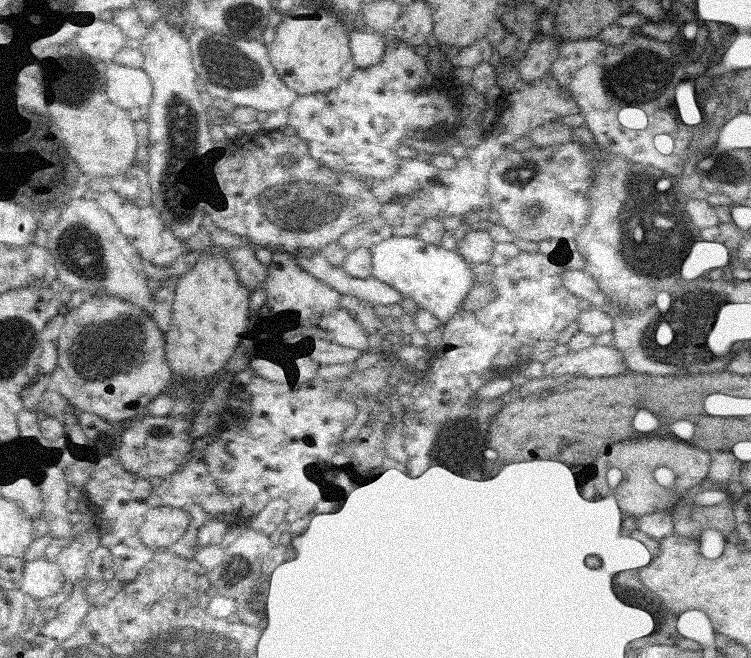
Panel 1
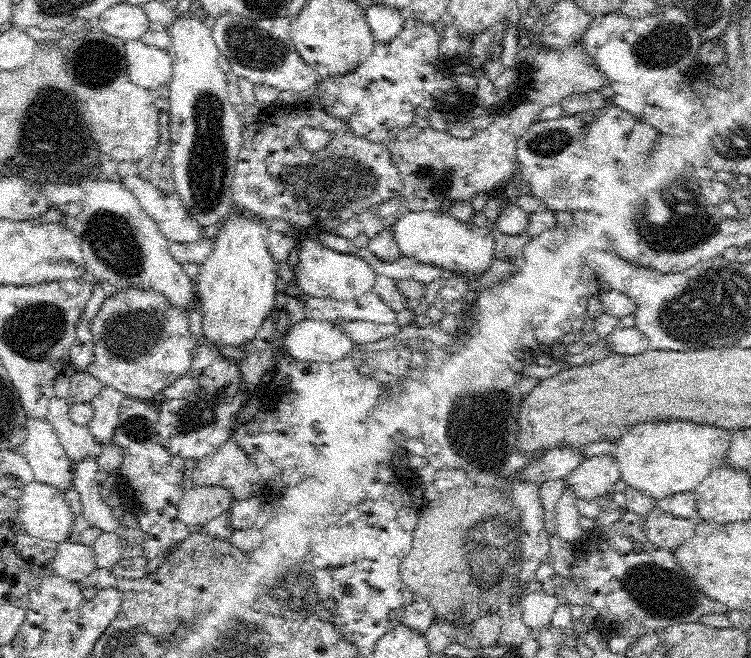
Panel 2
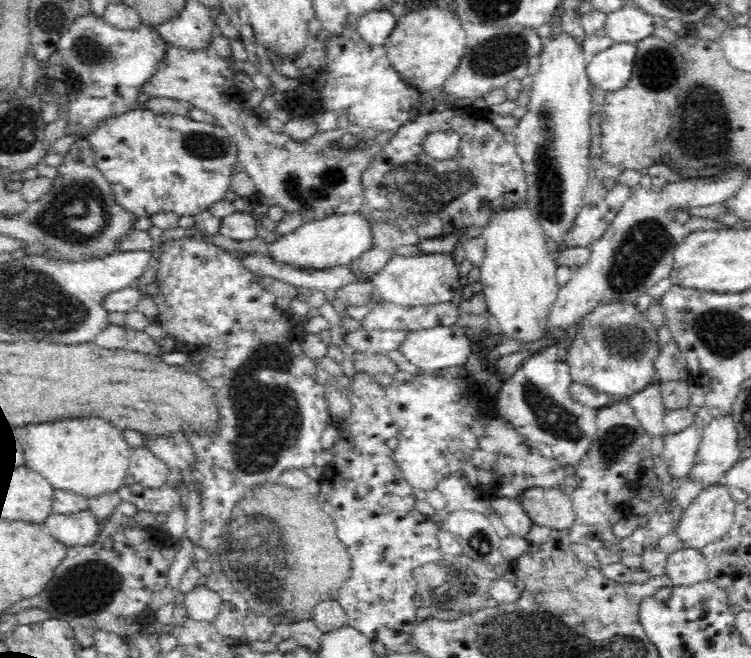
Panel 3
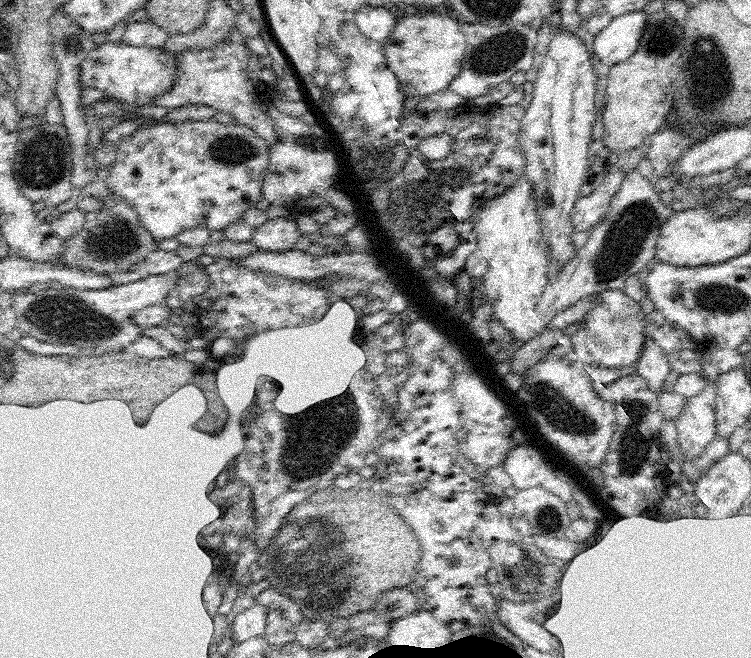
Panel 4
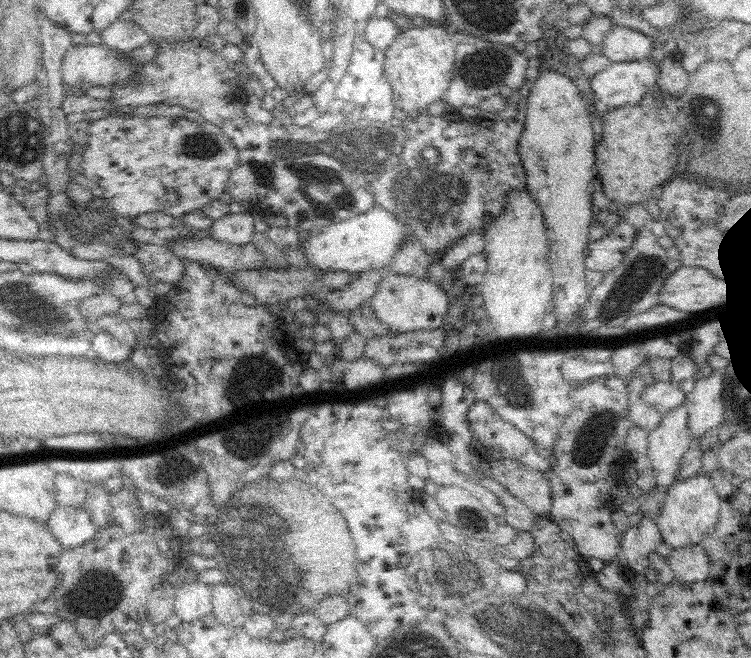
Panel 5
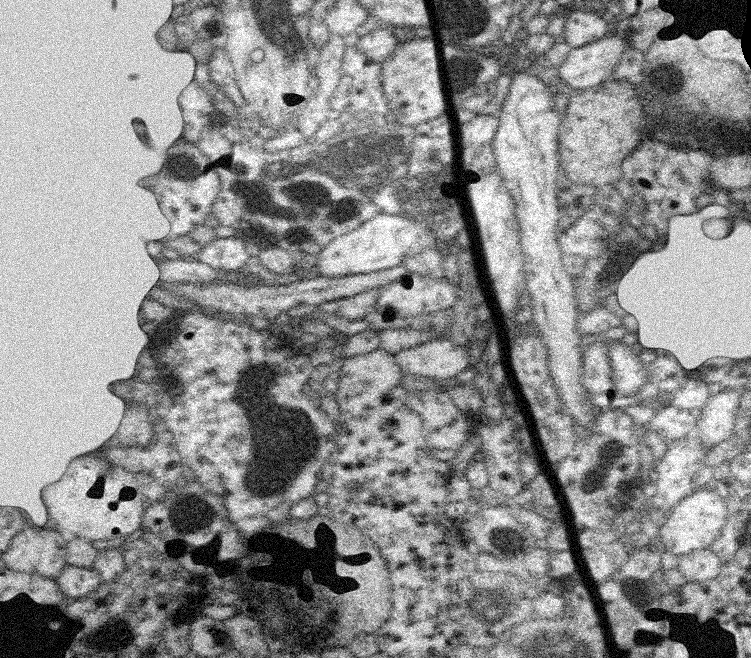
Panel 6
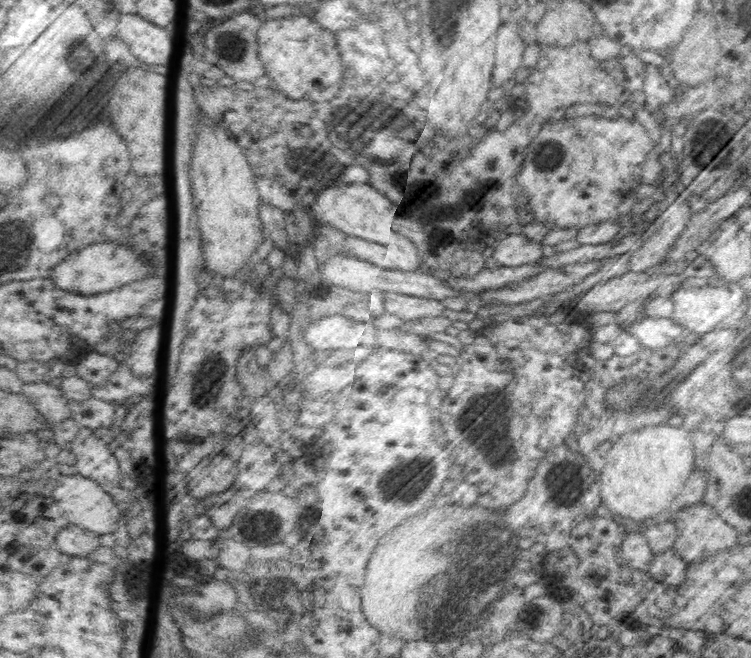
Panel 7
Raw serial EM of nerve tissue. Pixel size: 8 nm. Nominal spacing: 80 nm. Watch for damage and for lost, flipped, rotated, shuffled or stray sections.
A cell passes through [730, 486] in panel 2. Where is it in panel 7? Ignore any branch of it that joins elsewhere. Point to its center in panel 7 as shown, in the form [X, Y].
[699, 531]

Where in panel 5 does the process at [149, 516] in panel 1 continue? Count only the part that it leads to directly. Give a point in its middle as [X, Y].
[532, 488]

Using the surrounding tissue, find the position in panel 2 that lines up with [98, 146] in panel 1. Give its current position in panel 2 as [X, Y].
[123, 129]

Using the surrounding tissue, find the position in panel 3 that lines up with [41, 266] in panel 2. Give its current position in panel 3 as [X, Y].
[714, 271]

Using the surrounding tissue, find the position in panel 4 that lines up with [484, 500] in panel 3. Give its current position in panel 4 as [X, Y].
[552, 478]

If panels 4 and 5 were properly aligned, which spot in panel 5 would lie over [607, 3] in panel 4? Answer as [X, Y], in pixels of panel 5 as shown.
[606, 46]

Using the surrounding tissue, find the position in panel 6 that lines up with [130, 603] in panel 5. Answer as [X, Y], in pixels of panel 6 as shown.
[144, 638]

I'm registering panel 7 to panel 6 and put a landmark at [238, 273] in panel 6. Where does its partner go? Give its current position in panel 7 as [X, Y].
[503, 270]

